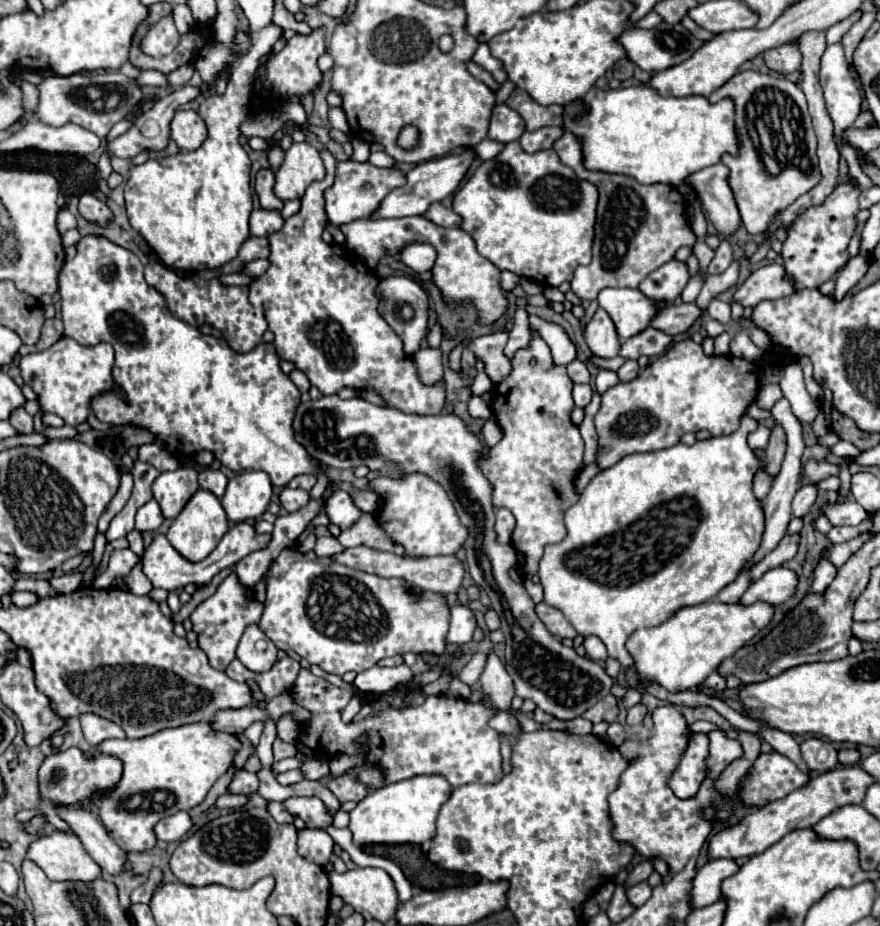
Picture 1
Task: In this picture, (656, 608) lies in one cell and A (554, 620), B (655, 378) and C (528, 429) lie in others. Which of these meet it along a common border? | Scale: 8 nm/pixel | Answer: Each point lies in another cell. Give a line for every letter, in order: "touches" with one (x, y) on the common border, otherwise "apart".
A: touches (563, 614)
B: touches (639, 452)
C: touches (564, 536)

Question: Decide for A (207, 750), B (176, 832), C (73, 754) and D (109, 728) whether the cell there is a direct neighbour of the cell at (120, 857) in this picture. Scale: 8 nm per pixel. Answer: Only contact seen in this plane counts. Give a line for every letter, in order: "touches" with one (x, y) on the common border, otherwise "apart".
A: touches (109, 833)
B: apart
C: touches (74, 805)
D: apart

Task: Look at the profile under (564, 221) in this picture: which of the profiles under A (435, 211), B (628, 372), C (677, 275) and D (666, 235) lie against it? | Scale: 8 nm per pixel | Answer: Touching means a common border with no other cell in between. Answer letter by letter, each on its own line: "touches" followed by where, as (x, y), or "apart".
A: touches (458, 215)
B: apart
C: apart
D: touches (595, 209)

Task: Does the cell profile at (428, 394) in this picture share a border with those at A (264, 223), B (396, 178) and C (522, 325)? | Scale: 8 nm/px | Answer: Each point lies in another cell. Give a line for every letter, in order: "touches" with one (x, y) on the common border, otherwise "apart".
A: touches (278, 230)
B: touches (326, 189)
C: apart

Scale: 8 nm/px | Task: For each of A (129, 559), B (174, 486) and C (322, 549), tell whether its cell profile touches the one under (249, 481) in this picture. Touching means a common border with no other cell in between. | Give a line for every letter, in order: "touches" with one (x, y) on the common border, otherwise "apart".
A: apart
B: apart
C: apart

